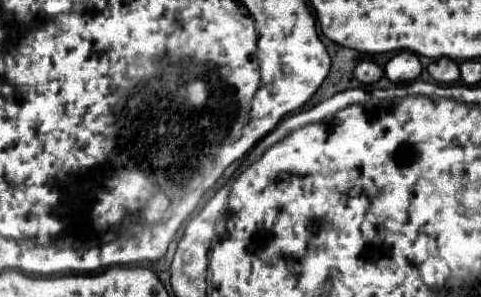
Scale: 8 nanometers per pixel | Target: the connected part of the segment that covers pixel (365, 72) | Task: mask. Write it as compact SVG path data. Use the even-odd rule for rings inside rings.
M360 62L358 66L356 66L356 70L354 70L354 76L362 82L362 84L374 84L374 82L378 82L382 76L384 76L384 70L378 66L378 64L374 64L374 62Z

